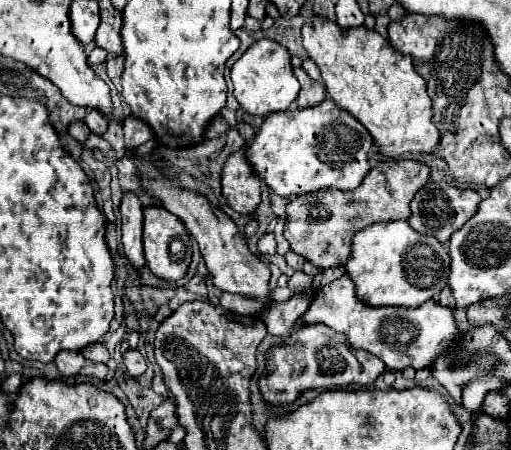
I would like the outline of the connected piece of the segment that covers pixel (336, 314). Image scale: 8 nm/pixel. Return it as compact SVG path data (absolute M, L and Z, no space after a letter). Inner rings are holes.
M343 275L333 283L315 291L309 309L301 315L305 325L323 323L337 333L347 335L355 349L363 349L379 357L389 371L401 371L405 367L423 369L433 363L437 353L445 351L457 341L459 329L449 307L441 307L435 301L427 301L417 309L405 307L369 307L357 299L353 279Z

